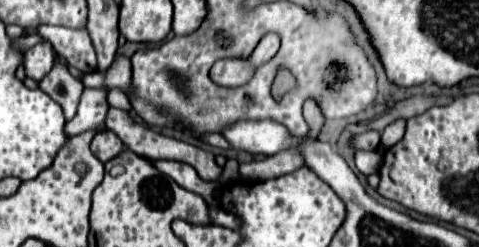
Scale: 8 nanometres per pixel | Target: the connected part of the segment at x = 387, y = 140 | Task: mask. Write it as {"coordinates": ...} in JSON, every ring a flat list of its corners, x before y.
{"coordinates":[[396,119,394,123,390,123,390,125,382,131,382,145,384,145,384,147,394,145,398,139,402,139,404,133,406,133,406,119]]}

